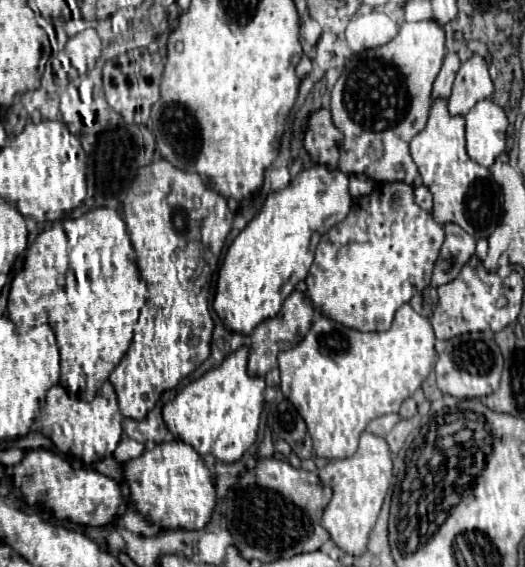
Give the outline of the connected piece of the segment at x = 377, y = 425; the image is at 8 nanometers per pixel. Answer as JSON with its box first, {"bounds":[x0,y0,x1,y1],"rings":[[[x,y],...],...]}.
{"bounds":[366,413,400,437],"rings":[[[396,413],[384,415],[384,417],[378,417],[378,419],[370,421],[370,425],[366,427],[366,431],[368,431],[368,433],[374,433],[374,435],[378,435],[378,437],[386,437],[386,435],[390,433],[390,429],[392,429],[398,421],[400,421],[400,417],[398,417]]]}

